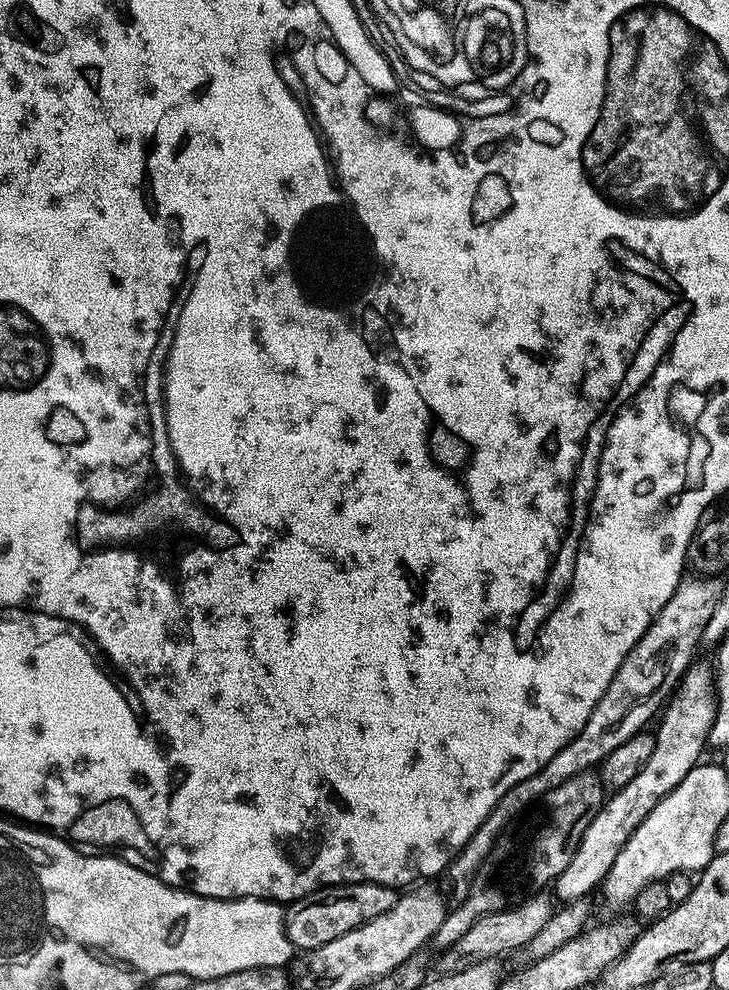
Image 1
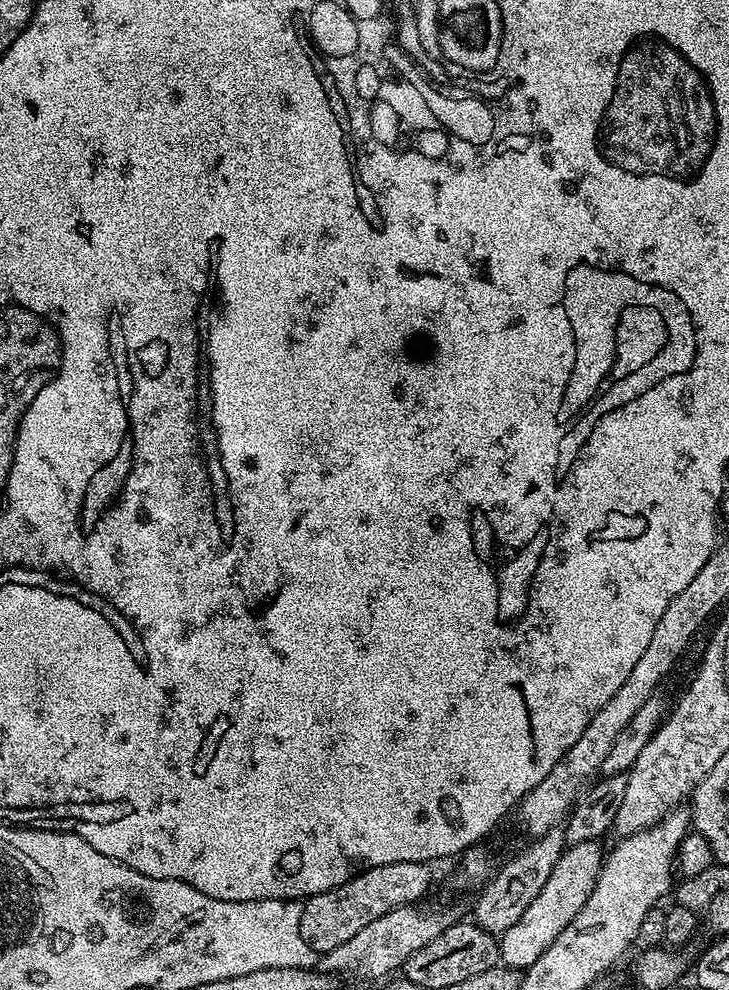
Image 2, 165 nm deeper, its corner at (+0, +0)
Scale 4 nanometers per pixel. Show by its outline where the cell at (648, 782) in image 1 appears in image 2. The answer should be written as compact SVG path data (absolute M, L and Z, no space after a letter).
M578 842L565 847L564 853L558 858L554 866L554 874L546 878L546 886L534 898L534 902L506 930L498 940L499 943L499 963L503 967L515 970L526 970L570 926L573 918L586 906L586 898L594 890L596 880L600 877L600 867L606 859L605 849L600 849L601 845L596 842Z

